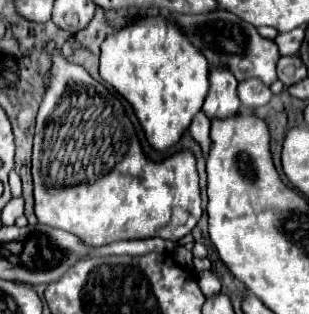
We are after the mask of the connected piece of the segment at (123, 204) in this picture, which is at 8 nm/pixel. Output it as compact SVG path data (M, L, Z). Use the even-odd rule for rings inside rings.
M57 58L53 62L53 68L51 68L51 80L49 80L49 86L47 86L47 92L45 92L45 98L41 102L41 108L37 112L37 128L35 128L35 146L33 146L33 186L35 186L35 214L37 214L37 220L41 224L47 224L51 228L61 228L61 230L67 230L75 236L81 238L81 242L89 242L89 246L107 246L111 242L117 242L117 240L139 240L139 238L153 238L153 236L159 236L159 238L165 238L165 240L179 240L183 238L185 234L191 232L191 228L199 222L201 218L201 196L199 196L199 178L197 178L197 168L195 168L195 158L191 152L179 152L171 158L165 158L163 162L151 162L149 158L143 156L143 150L141 150L141 144L139 144L139 138L137 138L137 132L131 124L131 120L127 118L123 106L121 106L121 100L111 96L107 92L107 88L93 80L89 76L89 72L79 66L79 64L71 64L67 62L65 58ZM173 208L183 208L187 212L187 222L181 224L181 226L175 226L173 224Z

